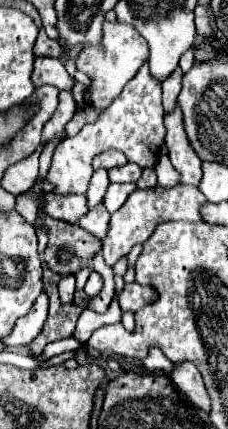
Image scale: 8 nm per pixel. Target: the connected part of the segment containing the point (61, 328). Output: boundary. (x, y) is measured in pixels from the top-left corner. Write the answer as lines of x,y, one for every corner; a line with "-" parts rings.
48,284
44,290
50,296
50,312
40,336
36,336
36,340
32,340
30,344
34,354
40,354
48,342
70,338
76,330
76,322
80,316
80,308
76,308
74,304
60,304
56,284

